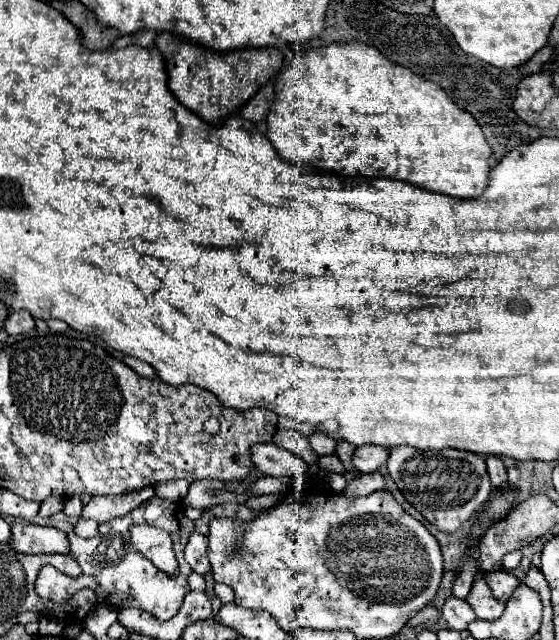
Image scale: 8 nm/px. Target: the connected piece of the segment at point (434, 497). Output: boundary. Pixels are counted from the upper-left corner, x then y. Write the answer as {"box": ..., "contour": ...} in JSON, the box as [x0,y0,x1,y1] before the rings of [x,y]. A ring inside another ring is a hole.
{"box":[387,446,491,532],"contour":[[[411,446],[389,448],[387,472],[409,502],[439,530],[457,532],[489,498],[491,482],[485,458],[461,450],[417,450]]]}

